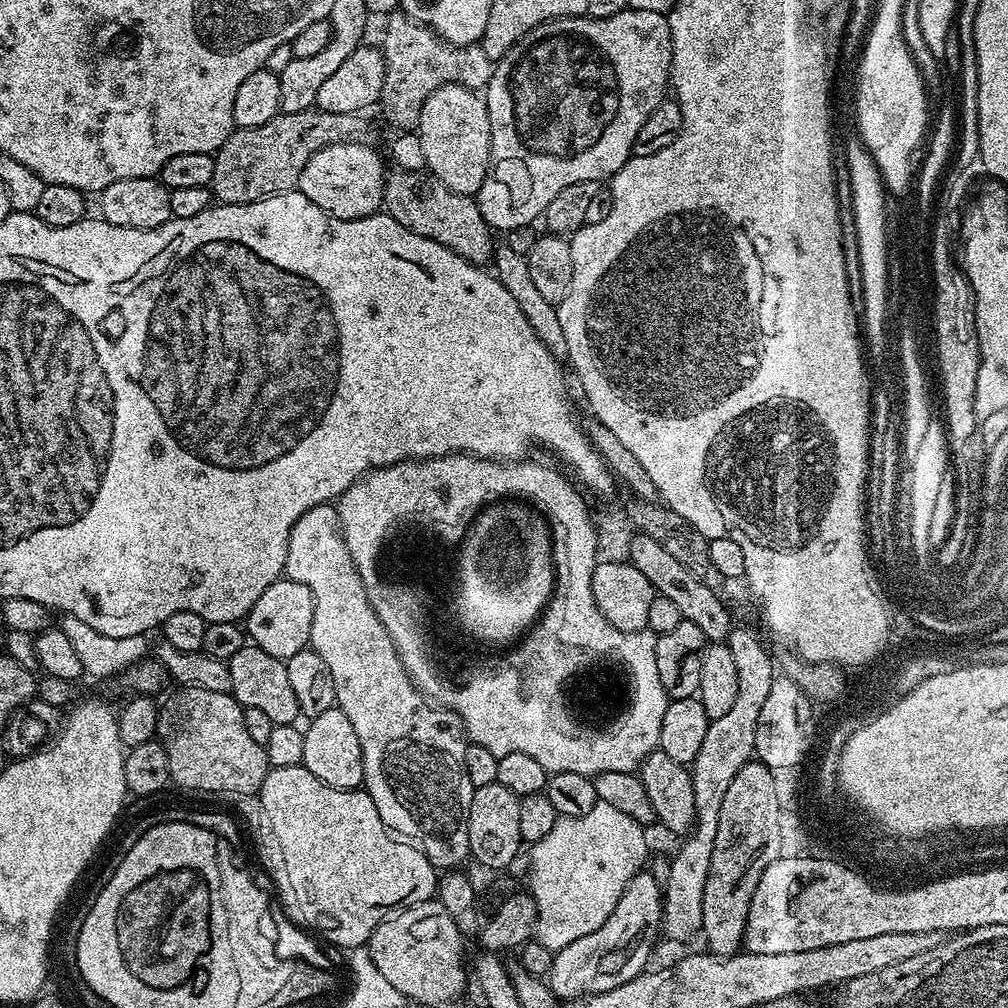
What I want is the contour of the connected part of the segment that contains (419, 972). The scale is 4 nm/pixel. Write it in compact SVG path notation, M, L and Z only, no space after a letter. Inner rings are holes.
M433 898L401 908L396 915L383 920L370 934L366 947L379 973L394 990L401 992L405 1001L448 1004L458 999L470 984L469 969L464 969L464 943L465 937L454 918L446 914L446 906Z

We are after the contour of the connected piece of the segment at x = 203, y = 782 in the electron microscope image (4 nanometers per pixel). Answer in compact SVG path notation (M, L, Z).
M181 687L165 704L159 705L160 717L156 734L161 746L166 750L166 762L170 762L171 783L177 789L193 788L196 792L229 792L232 796L255 797L266 778L268 756L264 746L254 742L246 730L244 709L229 693L218 690Z

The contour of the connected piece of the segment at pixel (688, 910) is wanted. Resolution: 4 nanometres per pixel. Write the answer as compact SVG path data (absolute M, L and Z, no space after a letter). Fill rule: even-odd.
M733 627L726 641L730 655L734 657L734 667L738 673L738 695L736 695L731 709L723 718L708 721L706 730L706 742L698 749L698 758L690 766L692 781L694 782L694 814L696 821L692 823L691 832L683 837L680 849L672 856L672 865L668 868L668 881L662 884L664 898L664 914L662 917L663 935L668 935L672 940L688 940L692 935L700 932L702 922L702 890L706 890L706 874L710 870L710 854L714 850L714 834L718 834L718 814L722 814L722 802L726 799L726 790L730 782L734 782L734 774L742 770L748 761L753 759L756 747L754 746L754 730L758 730L758 714L770 694L770 686L776 679L777 669L772 669L772 660L768 657L763 646L755 634L748 628Z

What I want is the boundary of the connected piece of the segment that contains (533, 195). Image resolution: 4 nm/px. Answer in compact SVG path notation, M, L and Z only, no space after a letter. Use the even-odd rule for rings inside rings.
M630 7L623 12L597 18L595 16L564 16L561 20L548 20L538 25L522 36L501 60L495 61L492 69L492 77L488 83L486 92L489 97L500 108L512 108L512 116L516 119L516 128L493 127L492 130L492 153L488 163L488 173L482 182L478 193L478 203L482 218L487 222L488 227L507 234L512 228L535 225L539 221L542 210L553 198L558 195L558 190L566 190L566 186L574 186L574 182L590 182L591 180L607 181L616 175L618 170L632 154L634 138L638 138L638 130L646 123L646 118L654 114L654 110L666 98L670 88L670 77L672 75L672 43L670 42L670 26L667 15L662 13L651 13L647 10L636 10Z

